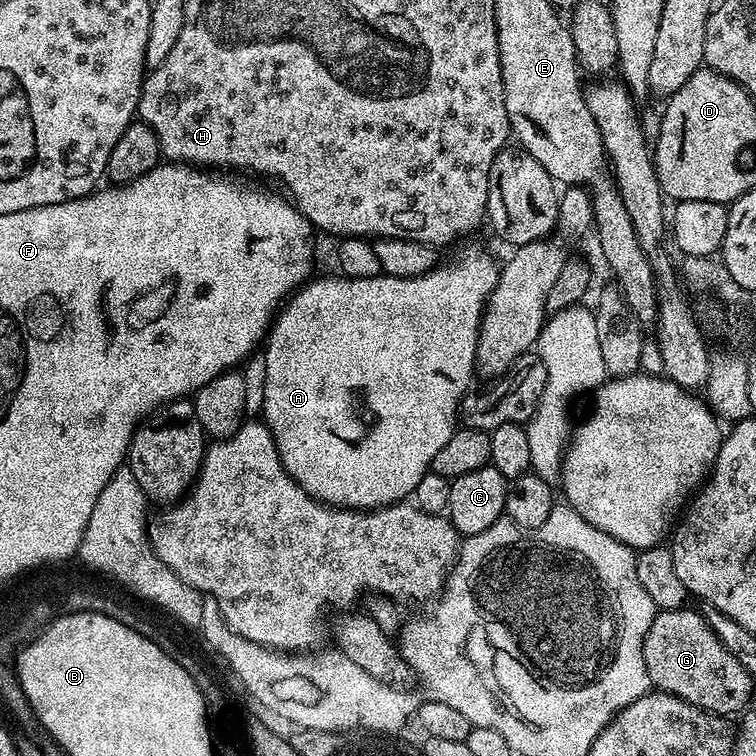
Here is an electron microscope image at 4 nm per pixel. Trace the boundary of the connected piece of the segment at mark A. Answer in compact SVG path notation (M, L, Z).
M468 244L456 257L453 258L452 264L441 263L432 269L431 272L425 272L422 276L386 276L379 275L374 278L350 278L333 274L333 276L324 276L321 280L317 278L309 279L300 285L287 300L284 301L279 312L276 313L275 320L272 321L272 327L266 337L266 347L264 352L264 416L263 423L268 425L268 429L272 431L272 437L276 439L276 449L280 455L280 461L285 470L294 478L294 482L298 482L306 490L306 494L310 494L316 500L321 501L334 508L355 508L357 510L371 510L373 508L385 508L388 504L398 504L407 501L409 497L415 493L418 482L422 482L422 478L430 471L434 458L438 455L438 450L442 450L442 446L446 446L446 442L450 442L453 432L458 427L458 413L460 410L460 401L468 395L473 387L472 376L477 375L476 370L476 351L478 350L478 338L480 337L480 318L484 315L484 305L488 303L488 295L494 290L494 286L500 277L501 265L496 264L496 260L484 248L479 248L476 244Z

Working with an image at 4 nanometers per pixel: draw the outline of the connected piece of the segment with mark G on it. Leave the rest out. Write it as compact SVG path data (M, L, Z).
M691 606L657 611L650 630L644 635L642 662L646 662L648 683L653 689L669 692L714 716L735 717L754 698L754 677L722 646L718 634L714 634L703 615Z

